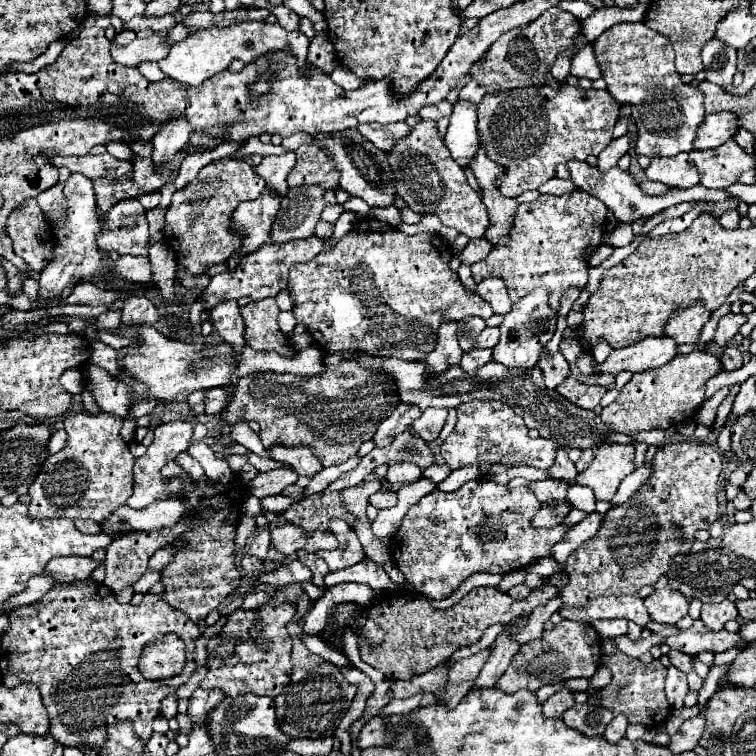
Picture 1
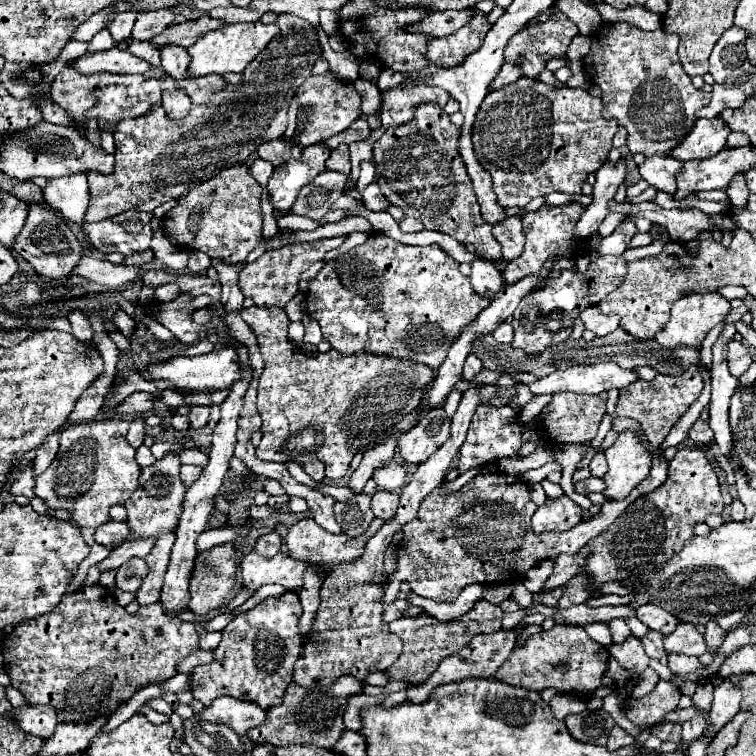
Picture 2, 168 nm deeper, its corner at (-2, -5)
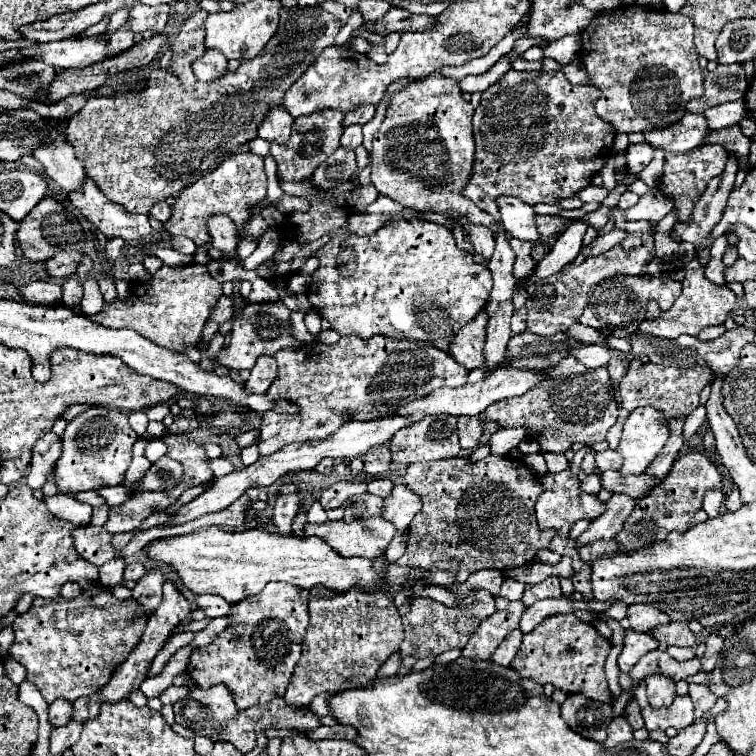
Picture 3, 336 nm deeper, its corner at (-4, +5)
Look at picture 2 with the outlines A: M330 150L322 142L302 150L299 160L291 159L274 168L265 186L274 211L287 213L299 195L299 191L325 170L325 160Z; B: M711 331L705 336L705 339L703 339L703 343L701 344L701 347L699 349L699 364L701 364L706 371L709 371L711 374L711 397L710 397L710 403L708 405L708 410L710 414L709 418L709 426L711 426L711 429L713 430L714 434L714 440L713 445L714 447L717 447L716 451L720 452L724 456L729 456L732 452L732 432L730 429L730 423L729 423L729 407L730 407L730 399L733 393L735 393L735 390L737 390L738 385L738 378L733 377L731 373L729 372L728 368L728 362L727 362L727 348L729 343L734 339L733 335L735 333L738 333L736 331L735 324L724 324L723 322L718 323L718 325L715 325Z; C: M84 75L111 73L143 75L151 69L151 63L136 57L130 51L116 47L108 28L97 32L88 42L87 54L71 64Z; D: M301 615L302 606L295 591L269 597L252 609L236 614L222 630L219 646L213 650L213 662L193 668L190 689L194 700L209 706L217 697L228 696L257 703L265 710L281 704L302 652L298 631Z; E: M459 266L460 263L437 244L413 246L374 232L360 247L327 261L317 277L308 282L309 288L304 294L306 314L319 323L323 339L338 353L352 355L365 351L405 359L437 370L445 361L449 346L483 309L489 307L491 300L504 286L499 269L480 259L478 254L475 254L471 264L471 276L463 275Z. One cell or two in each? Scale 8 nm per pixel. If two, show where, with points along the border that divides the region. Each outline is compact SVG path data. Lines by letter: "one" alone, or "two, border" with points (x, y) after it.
A: one
B: two, border (724, 324), (711, 347), (712, 360), (710, 371)
C: two, border (115, 46), (107, 50), (87, 54)
D: one
E: two, border (469, 277), (472, 288), (478, 294), (491, 299)

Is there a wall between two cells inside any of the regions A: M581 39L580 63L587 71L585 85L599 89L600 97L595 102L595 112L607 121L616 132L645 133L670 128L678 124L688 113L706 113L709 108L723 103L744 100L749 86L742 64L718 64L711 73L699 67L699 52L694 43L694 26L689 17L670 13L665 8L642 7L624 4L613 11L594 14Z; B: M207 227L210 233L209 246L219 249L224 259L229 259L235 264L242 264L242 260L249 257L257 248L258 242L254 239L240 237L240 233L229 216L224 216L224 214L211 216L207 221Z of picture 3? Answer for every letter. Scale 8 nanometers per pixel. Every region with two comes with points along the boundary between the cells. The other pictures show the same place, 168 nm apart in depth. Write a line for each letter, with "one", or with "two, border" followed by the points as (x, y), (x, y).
A: two, border (705, 72), (702, 80), (703, 91), (685, 106), (686, 111)
B: two, border (239, 235), (235, 254), (241, 260)

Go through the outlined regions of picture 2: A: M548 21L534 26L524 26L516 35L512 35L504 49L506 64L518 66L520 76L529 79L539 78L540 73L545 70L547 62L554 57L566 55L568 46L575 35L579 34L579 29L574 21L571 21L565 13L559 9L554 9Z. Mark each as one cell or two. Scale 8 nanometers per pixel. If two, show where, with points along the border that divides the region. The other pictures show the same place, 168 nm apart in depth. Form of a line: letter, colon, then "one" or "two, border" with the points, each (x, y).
A: one

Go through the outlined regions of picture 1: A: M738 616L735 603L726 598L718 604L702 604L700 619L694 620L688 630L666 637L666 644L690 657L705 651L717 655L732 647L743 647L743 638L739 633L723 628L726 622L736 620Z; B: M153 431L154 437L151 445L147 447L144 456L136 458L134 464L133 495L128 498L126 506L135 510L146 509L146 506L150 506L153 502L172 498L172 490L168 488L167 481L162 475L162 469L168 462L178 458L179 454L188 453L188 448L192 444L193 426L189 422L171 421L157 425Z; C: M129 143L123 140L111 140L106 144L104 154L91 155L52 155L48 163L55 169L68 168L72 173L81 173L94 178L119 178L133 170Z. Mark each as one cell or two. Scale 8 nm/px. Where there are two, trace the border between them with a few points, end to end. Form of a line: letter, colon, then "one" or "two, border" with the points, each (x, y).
A: two, border (700, 618), (700, 621), (708, 629), (713, 631), (724, 629)
B: one
C: two, border (105, 151), (115, 157), (130, 161)

